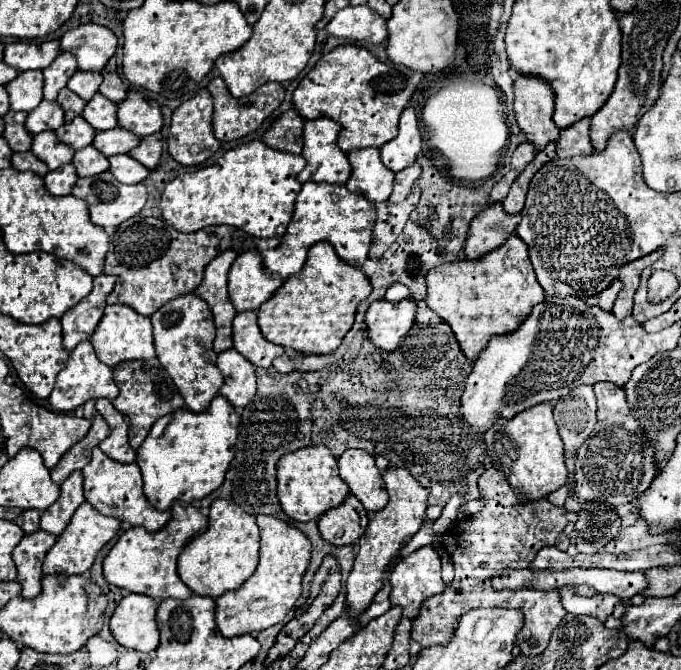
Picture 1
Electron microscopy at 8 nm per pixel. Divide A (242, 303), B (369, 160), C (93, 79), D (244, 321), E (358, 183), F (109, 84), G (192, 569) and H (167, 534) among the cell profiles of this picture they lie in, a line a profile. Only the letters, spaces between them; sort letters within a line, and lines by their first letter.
A
B E
C
D
F
G
H

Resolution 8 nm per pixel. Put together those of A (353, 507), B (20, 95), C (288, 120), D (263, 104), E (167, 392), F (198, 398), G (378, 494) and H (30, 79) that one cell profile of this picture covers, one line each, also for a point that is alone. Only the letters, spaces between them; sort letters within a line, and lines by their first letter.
A
B H
C
D
E
F
G

